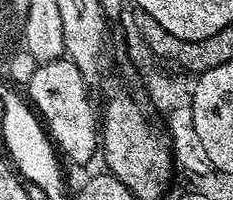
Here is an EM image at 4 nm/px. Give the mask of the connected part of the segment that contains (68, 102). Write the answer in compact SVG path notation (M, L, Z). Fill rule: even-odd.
M63 58L47 64L38 64L28 85L29 103L36 109L55 149L63 157L66 155L74 164L88 163L90 155L93 152L95 155L100 148L100 120L97 115L94 117L94 108L90 105L90 92L86 89L86 84L88 84L87 77L83 76L81 70L70 59Z

